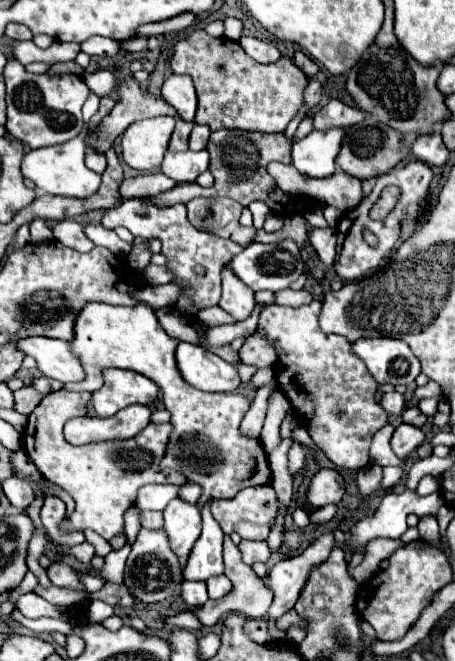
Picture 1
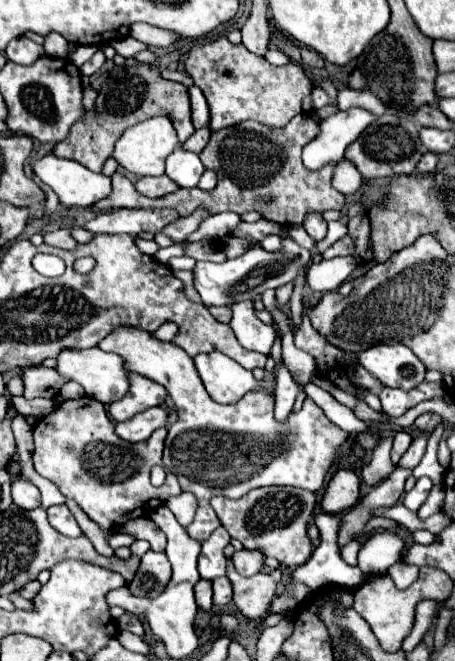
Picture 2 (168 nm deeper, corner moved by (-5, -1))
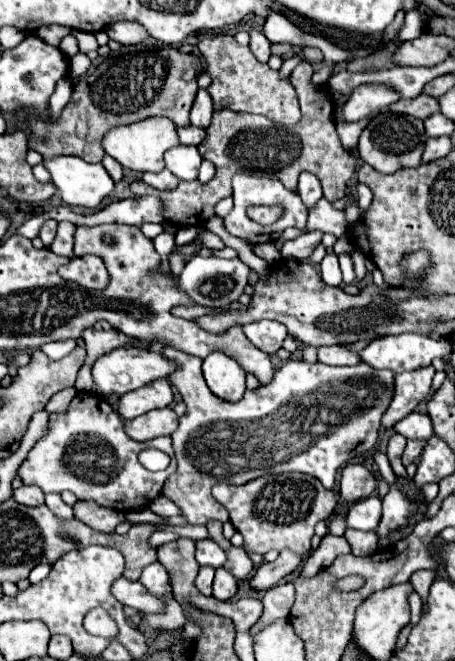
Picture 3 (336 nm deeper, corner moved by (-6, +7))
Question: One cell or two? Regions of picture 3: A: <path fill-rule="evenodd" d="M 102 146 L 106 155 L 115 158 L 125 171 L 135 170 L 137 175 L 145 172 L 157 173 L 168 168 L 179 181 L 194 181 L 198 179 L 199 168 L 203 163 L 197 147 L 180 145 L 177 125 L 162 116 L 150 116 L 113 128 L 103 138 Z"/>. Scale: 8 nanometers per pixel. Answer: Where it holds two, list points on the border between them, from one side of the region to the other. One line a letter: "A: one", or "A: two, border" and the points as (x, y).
A: two, border (179, 145), (171, 147), (163, 155), (166, 167)

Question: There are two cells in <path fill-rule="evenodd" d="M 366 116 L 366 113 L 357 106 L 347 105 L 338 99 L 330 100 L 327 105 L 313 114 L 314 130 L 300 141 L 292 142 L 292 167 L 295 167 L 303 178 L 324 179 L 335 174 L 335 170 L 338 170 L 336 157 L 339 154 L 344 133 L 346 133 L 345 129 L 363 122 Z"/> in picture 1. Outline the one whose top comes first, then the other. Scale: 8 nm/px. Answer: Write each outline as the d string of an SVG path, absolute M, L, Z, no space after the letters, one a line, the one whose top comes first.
M333 99L313 114L312 124L314 130L346 129L363 122L366 116L366 113L357 106L350 106L338 99Z
M344 128L328 131L313 130L300 141L292 142L292 167L301 177L324 179L335 174L336 157L339 154Z

